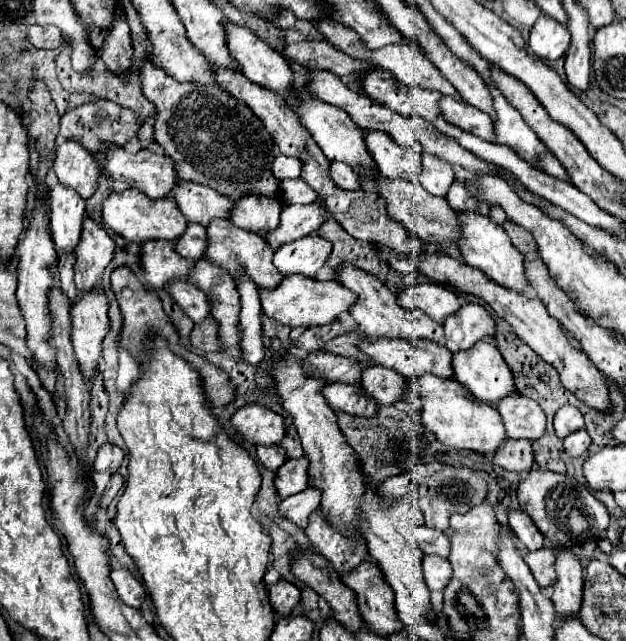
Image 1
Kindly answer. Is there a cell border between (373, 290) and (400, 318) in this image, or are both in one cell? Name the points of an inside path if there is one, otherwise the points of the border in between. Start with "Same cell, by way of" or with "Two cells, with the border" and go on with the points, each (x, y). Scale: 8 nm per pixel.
Same cell, by way of (381, 310)

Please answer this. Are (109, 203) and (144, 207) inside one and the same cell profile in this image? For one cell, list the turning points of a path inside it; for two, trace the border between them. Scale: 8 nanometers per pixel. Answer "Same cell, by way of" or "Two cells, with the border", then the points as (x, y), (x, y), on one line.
Same cell, by way of (142, 204)

